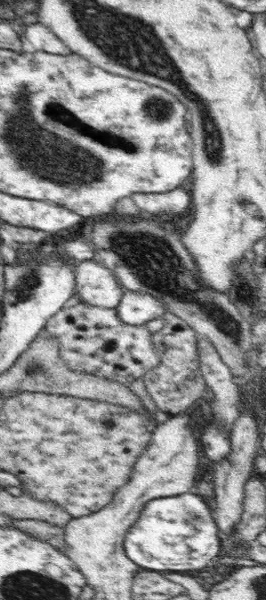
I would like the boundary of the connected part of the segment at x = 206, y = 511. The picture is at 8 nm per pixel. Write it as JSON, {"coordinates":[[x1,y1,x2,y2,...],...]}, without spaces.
{"coordinates":[[189,491,179,496,168,496,150,500,140,512,137,520,129,528,125,535,123,548,125,554,137,566,159,573,189,572,189,570,201,571,205,566,212,564,213,558,221,553,221,541,219,541,219,528,215,522,214,511,207,502,197,495,196,491]]}

